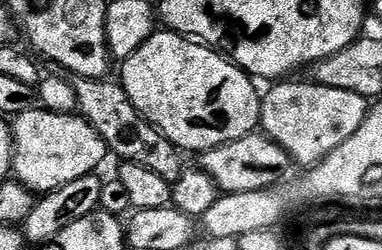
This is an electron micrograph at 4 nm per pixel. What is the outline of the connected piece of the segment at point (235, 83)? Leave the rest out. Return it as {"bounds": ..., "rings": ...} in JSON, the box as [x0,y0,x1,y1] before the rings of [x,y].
{"bounds":[122,31,261,155],"rings":[[[171,31],[153,32],[147,41],[122,63],[122,84],[130,103],[145,121],[156,126],[167,141],[177,149],[193,149],[196,155],[219,145],[237,141],[257,132],[260,124],[261,94],[256,94],[257,82],[243,69],[232,64],[225,54],[195,40]]]}

